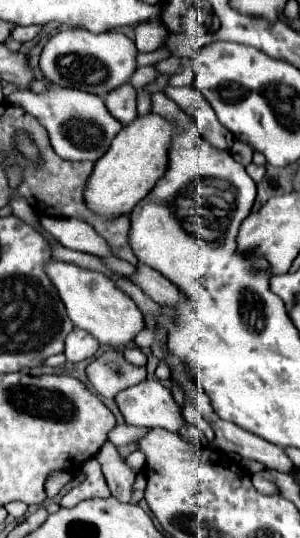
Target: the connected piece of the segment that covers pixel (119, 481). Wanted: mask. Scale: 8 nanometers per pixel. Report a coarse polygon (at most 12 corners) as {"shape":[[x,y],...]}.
{"shape":[[112,442],[98,452],[112,496],[130,504],[136,472]]}

